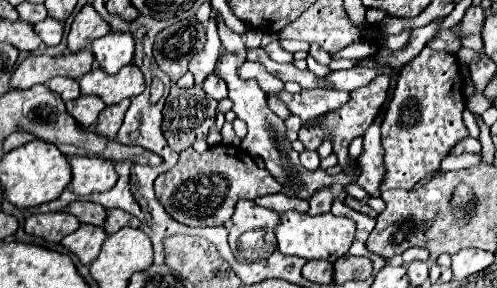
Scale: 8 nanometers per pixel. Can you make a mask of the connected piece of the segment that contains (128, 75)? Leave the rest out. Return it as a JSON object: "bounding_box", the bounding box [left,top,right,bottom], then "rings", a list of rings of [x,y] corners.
{"bounding_box":[80,64,144,106],"rings":[[[128,64],[118,74],[108,76],[100,68],[80,78],[80,90],[86,96],[98,96],[106,106],[118,104],[124,98],[134,98],[144,92],[144,76],[138,66]]]}

